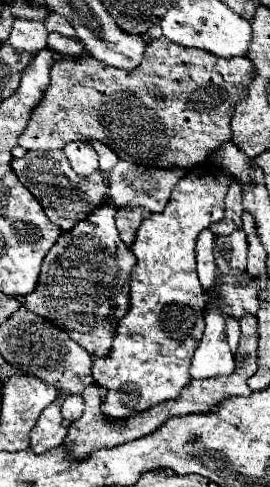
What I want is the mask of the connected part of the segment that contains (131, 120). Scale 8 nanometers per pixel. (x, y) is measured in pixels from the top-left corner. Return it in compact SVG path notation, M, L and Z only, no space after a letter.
M158 37L152 39L150 47L146 49L144 61L142 65L134 71L134 73L126 73L122 69L114 69L108 65L102 65L102 61L96 61L88 55L80 57L80 59L62 59L58 61L52 71L50 71L50 87L44 93L44 99L40 101L40 105L34 109L26 131L20 135L18 145L24 149L42 149L42 151L52 151L52 149L64 149L66 143L70 141L92 141L98 139L102 143L106 143L118 157L134 161L138 165L146 165L146 167L156 167L156 169L172 169L172 167L182 167L182 169L190 169L198 163L204 163L206 157L210 155L212 149L220 147L220 143L230 141L230 117L236 109L236 103L246 97L250 81L254 79L254 63L248 57L214 57L212 53L202 53L200 49L182 49L182 45L174 45L172 41L168 41L168 37Z

